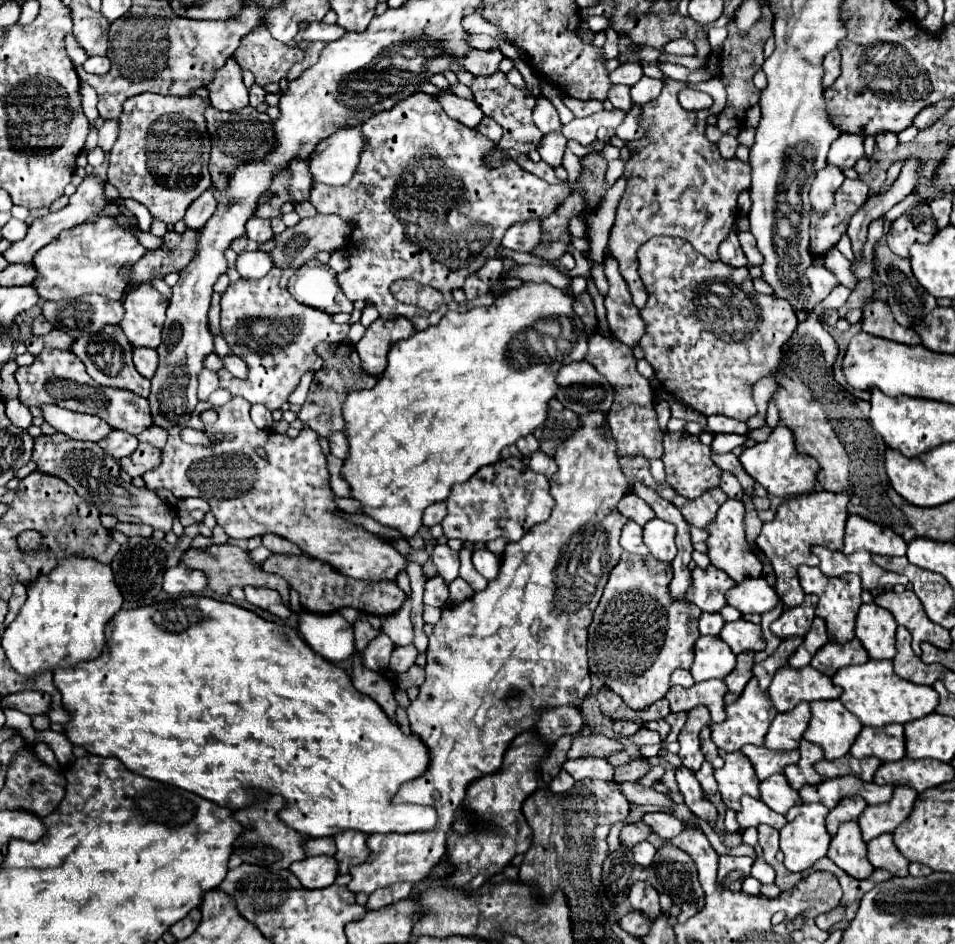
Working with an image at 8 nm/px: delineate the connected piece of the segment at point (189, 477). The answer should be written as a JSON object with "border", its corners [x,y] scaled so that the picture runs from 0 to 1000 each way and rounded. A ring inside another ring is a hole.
{"border":[[[242,422],[229,432],[208,426],[196,451],[215,453],[208,443],[210,436],[225,434],[229,443],[217,456],[225,456],[229,470],[225,475],[200,472],[187,464],[190,451],[179,453],[166,496],[150,504],[154,517],[175,517],[185,528],[213,528],[221,534],[227,555],[240,570],[259,572],[282,564],[292,566],[311,576],[319,587],[347,597],[372,614],[414,614],[418,606],[426,604],[426,593],[407,574],[351,544],[353,536],[345,517],[342,489],[332,468],[332,458],[317,453],[311,464],[303,464],[286,456],[271,456],[261,443],[261,432],[263,428],[254,422]],[[267,475],[277,475],[282,487],[271,485]]]}

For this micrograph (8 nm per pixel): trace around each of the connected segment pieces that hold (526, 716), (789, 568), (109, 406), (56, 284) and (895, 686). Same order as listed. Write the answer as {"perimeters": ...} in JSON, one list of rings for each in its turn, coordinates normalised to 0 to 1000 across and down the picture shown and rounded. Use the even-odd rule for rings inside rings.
{"perimeters":[[[[619,436],[619,439],[615,439],[615,441],[606,441],[606,453],[604,453],[594,466],[590,466],[590,470],[585,470],[585,475],[581,477],[581,483],[579,483],[579,485],[581,485],[581,489],[583,489],[585,496],[583,496],[583,500],[575,506],[575,521],[577,521],[577,525],[579,525],[579,530],[581,530],[581,536],[579,536],[579,542],[577,542],[575,551],[569,553],[569,555],[562,555],[560,559],[556,559],[556,564],[552,564],[543,574],[533,574],[533,576],[531,576],[531,581],[529,581],[529,585],[527,585],[527,591],[525,591],[525,604],[523,604],[523,610],[520,610],[518,614],[512,614],[512,619],[510,619],[508,625],[497,627],[491,636],[485,636],[485,638],[481,638],[481,640],[472,640],[472,642],[468,642],[468,644],[462,646],[462,657],[453,663],[453,672],[449,674],[447,706],[445,706],[445,722],[443,722],[443,727],[441,727],[439,737],[437,737],[437,739],[430,744],[430,748],[426,750],[426,758],[428,758],[428,765],[430,765],[430,775],[432,775],[432,778],[447,790],[447,794],[449,794],[449,811],[447,811],[447,816],[445,816],[443,822],[424,828],[424,831],[418,835],[418,839],[412,843],[412,850],[414,850],[414,852],[422,852],[422,850],[428,850],[428,852],[449,852],[451,856],[458,858],[460,867],[458,867],[455,877],[445,879],[445,881],[437,881],[437,883],[435,883],[435,881],[430,881],[430,883],[393,883],[393,886],[386,886],[386,892],[384,892],[384,894],[386,894],[386,898],[388,898],[388,907],[386,907],[380,915],[368,919],[368,928],[370,928],[370,932],[365,934],[365,943],[368,943],[368,945],[372,945],[372,947],[374,947],[374,945],[391,947],[391,945],[397,943],[397,941],[405,941],[405,939],[416,936],[416,934],[430,934],[430,936],[435,936],[435,934],[443,932],[443,930],[451,924],[451,919],[453,919],[453,917],[466,907],[466,903],[468,903],[468,900],[466,900],[466,888],[468,888],[468,881],[470,881],[470,877],[472,877],[472,873],[474,873],[474,869],[476,869],[476,864],[479,864],[476,860],[479,860],[483,847],[487,845],[489,833],[491,833],[495,826],[506,824],[506,822],[510,822],[510,820],[516,820],[518,816],[525,814],[525,805],[527,805],[529,794],[533,792],[533,788],[537,786],[539,780],[543,780],[546,775],[552,775],[552,773],[558,771],[560,763],[564,761],[564,752],[566,752],[566,750],[571,750],[571,748],[587,748],[587,746],[608,748],[610,739],[617,735],[617,731],[619,731],[619,716],[617,716],[617,708],[615,708],[615,663],[619,661],[619,655],[621,655],[622,647],[626,642],[634,620],[636,619],[638,606],[640,606],[640,602],[642,602],[642,600],[648,595],[648,591],[650,591],[652,581],[648,578],[648,568],[650,568],[652,555],[657,553],[657,549],[646,540],[646,532],[652,528],[652,523],[654,523],[654,519],[657,519],[657,506],[652,504],[652,500],[650,500],[650,496],[648,496],[648,483],[646,483],[646,479],[644,479],[644,466],[642,466],[642,464],[636,466],[636,462],[634,462],[634,458],[631,458],[631,445],[634,445],[634,441],[631,441],[629,436]],[[615,555],[627,555],[627,557],[634,559],[634,566],[636,566],[636,572],[638,572],[638,589],[640,589],[640,591],[638,591],[638,597],[631,602],[631,610],[629,610],[617,640],[608,642],[606,646],[598,646],[598,644],[592,644],[592,642],[583,642],[583,597],[585,597],[585,585],[587,585],[587,581],[594,578],[596,572],[598,572],[608,559],[613,559]]],[[[849,521],[849,523],[839,523],[832,528],[822,530],[812,544],[812,551],[799,555],[799,561],[793,570],[793,578],[801,585],[801,589],[807,593],[814,617],[812,617],[812,625],[818,631],[818,636],[822,638],[824,644],[837,642],[843,633],[843,627],[835,614],[835,602],[843,595],[849,593],[849,578],[860,576],[866,578],[870,583],[881,583],[883,578],[883,561],[885,561],[885,553],[887,553],[887,532],[889,525],[885,521]]],[[[45,371],[37,377],[32,388],[20,390],[16,394],[16,403],[20,407],[20,424],[26,430],[45,430],[58,428],[76,436],[97,439],[110,445],[118,456],[129,456],[139,462],[160,451],[156,426],[139,415],[127,411],[108,411],[102,409],[95,398],[91,398],[87,383],[74,371]]],[[[108,231],[99,235],[74,242],[74,246],[64,246],[55,258],[43,263],[37,269],[35,280],[39,282],[39,294],[35,303],[45,318],[83,316],[87,311],[106,311],[116,318],[127,318],[133,305],[133,294],[127,290],[131,282],[141,280],[154,265],[146,254],[129,244],[120,231]]],[[[910,699],[902,706],[887,706],[872,716],[872,725],[883,729],[879,742],[902,763],[904,769],[920,771],[937,765],[950,767],[979,754],[983,746],[983,735],[975,727],[962,727],[937,716],[933,699]]]]}

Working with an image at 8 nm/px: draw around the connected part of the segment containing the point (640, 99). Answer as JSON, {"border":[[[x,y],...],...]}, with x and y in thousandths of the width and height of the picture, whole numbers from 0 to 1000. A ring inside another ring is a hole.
{"border":[[[673,81],[663,93],[661,93],[661,110],[675,110],[675,108],[682,108],[686,106],[690,100],[692,100],[692,93],[694,93],[694,87],[692,85],[684,85],[684,83],[677,83]]]}

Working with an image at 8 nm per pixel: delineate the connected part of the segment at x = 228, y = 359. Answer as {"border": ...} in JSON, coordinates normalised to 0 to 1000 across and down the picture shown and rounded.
{"border":[[[240,373],[240,375],[234,377],[231,381],[234,381],[236,390],[238,390],[244,398],[248,398],[248,400],[257,400],[257,396],[259,396],[259,388],[257,388],[257,383],[254,383],[250,377],[246,377],[246,375]]]}

